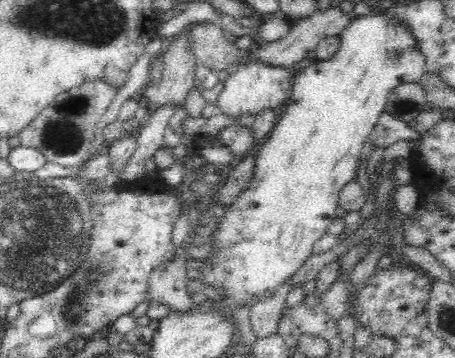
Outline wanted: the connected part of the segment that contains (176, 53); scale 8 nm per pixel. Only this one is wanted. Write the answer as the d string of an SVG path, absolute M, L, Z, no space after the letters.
M185 33L175 36L162 56L162 72L159 82L150 83L143 88L143 105L148 110L161 105L183 106L187 95L193 88L195 67L199 63Z

